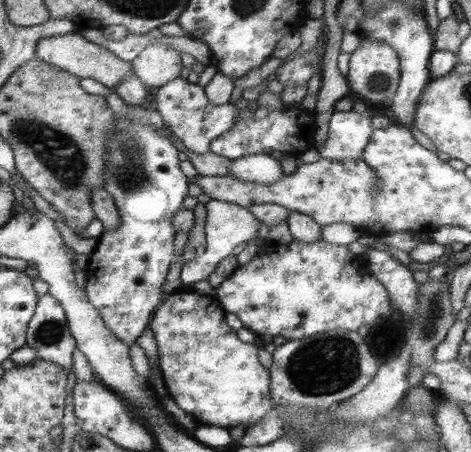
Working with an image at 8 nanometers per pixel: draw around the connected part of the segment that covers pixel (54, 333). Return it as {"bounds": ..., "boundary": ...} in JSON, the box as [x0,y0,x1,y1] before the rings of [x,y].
{"bounds":[26,293,76,374],"boundary":[[[49,293],[38,297],[34,314],[26,328],[26,345],[31,347],[41,360],[55,363],[67,370],[67,374],[70,373],[72,369],[71,352],[76,344],[67,328],[62,306]]]}

